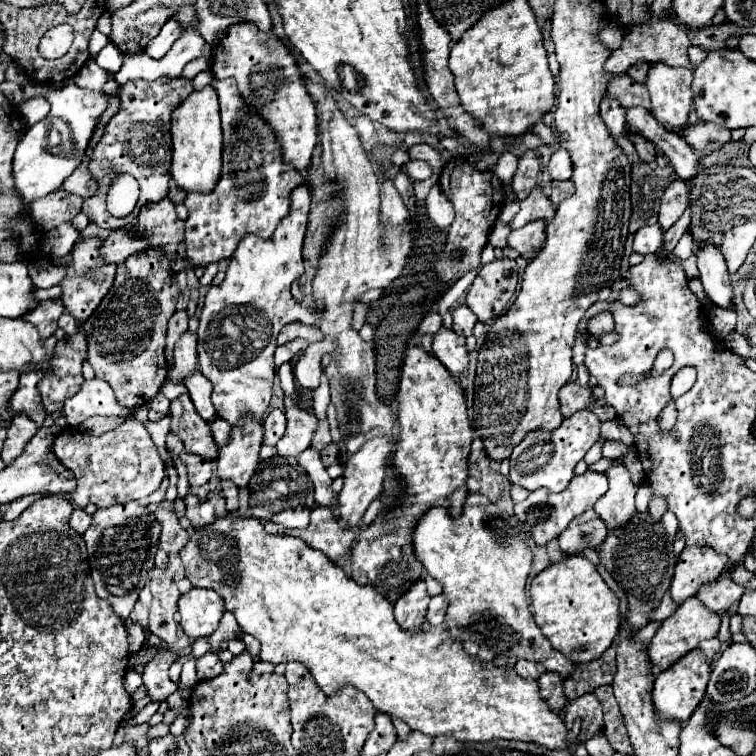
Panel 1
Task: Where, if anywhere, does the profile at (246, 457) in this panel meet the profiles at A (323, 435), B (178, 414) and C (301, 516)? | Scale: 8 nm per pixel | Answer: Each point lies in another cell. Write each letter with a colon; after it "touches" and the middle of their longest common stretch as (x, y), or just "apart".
A: apart
B: touches (217, 455)
C: apart

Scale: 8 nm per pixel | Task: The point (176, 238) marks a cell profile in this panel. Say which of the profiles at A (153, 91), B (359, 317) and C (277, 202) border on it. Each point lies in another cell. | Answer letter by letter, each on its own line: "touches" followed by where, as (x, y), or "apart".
A: touches (146, 204)
B: apart
C: touches (184, 230)

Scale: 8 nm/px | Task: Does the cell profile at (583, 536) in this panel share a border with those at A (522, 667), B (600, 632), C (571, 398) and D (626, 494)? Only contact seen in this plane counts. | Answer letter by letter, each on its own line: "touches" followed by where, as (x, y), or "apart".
A: apart
B: touches (573, 553)
C: apart
D: touches (601, 519)

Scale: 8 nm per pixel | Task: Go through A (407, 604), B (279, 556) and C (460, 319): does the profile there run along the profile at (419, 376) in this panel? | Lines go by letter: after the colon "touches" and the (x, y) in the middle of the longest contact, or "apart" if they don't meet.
A: touches (407, 590)
B: touches (371, 586)
C: apart

